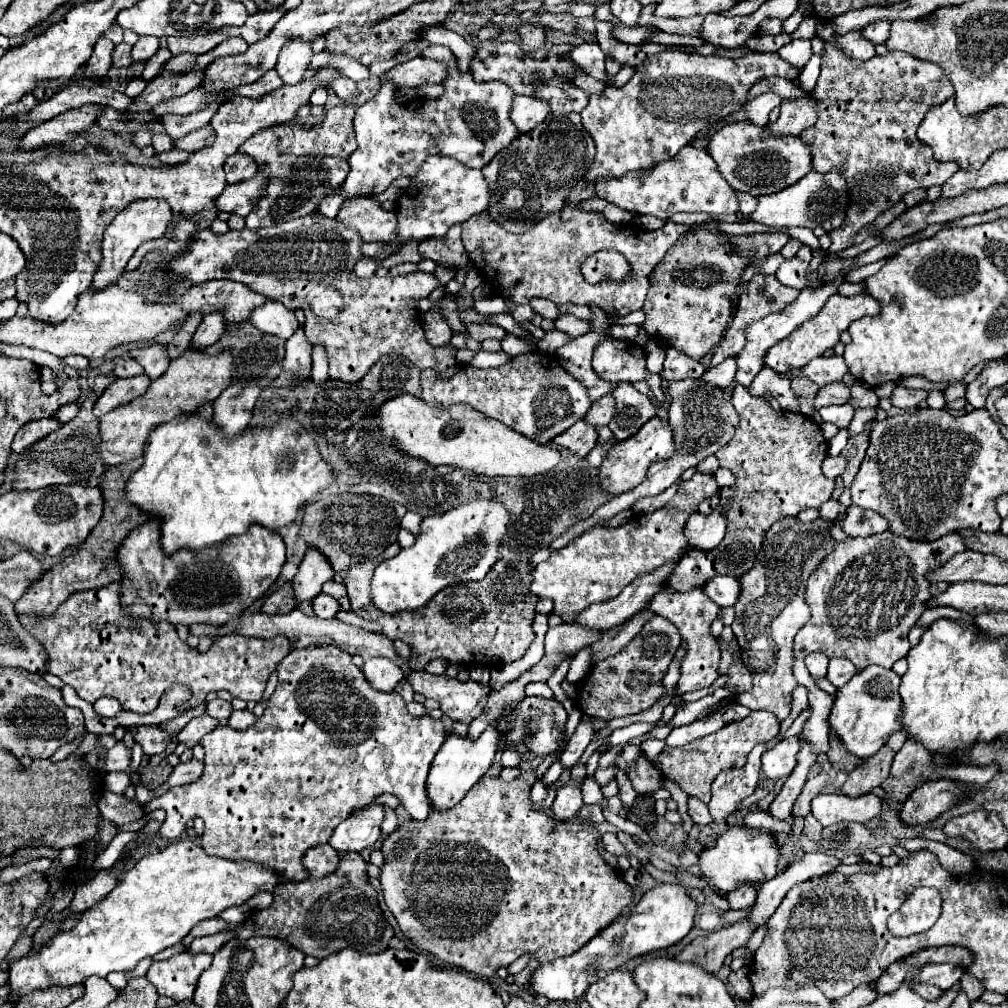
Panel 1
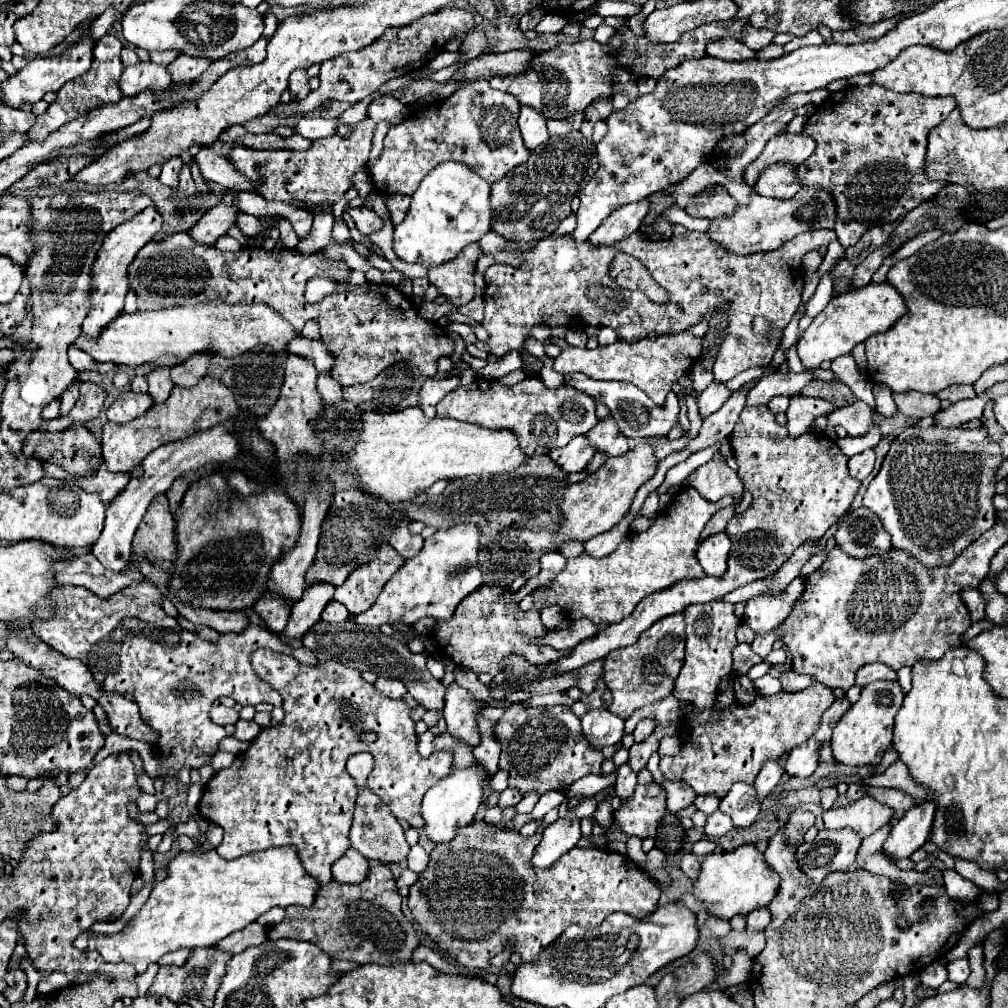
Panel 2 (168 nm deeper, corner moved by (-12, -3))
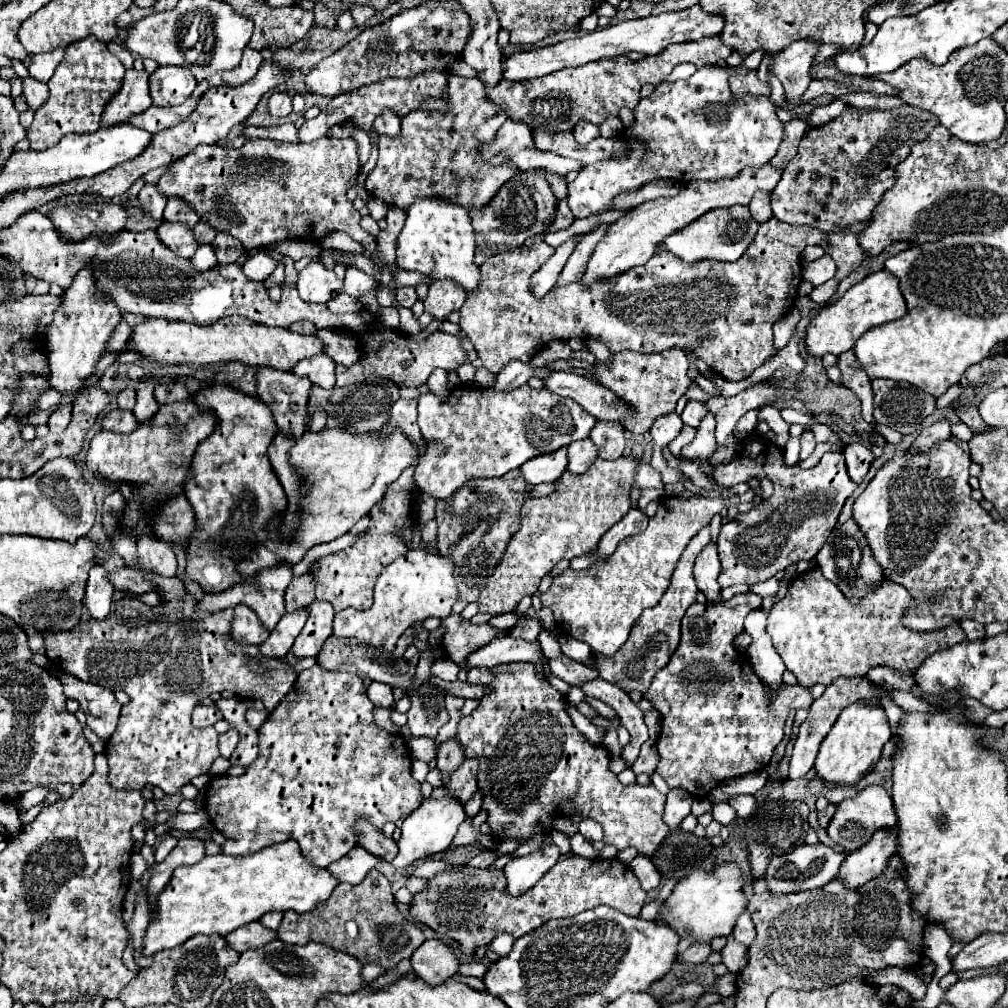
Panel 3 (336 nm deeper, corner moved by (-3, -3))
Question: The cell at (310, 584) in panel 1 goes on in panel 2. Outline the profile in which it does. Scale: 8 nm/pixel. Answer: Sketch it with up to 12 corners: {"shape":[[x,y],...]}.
{"shape":[[329,582],[307,586],[283,634],[301,638],[333,600]]}

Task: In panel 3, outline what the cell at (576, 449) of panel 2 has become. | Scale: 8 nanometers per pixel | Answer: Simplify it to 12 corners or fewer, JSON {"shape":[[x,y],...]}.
{"shape":[[566,448],[520,466],[528,484],[554,482],[566,470]]}

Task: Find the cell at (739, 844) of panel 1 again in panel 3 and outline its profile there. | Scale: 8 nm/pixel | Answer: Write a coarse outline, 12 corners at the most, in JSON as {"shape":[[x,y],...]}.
{"shape":[[736,864],[696,870],[656,920],[710,944],[748,898]]}

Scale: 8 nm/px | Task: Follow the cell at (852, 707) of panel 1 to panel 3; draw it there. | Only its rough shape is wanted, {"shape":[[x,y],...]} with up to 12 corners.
{"shape":[[852,704],[822,740],[816,774],[856,784],[892,732],[880,706]]}

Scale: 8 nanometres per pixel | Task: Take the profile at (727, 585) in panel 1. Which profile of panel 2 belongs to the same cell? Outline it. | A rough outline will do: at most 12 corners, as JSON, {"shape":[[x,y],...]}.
{"shape":[[795,578],[785,598],[755,596],[747,600],[743,622],[755,632],[779,626],[795,598],[803,578]]}

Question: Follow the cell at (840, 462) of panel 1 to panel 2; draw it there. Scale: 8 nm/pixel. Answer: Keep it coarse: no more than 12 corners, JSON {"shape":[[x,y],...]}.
{"shape":[[865,450],[847,462],[851,478],[863,480],[873,470],[875,452]]}

